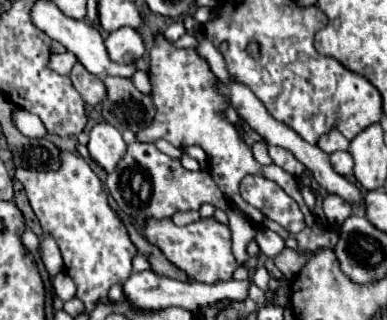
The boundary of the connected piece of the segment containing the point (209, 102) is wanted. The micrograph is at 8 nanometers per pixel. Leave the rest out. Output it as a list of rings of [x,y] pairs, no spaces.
[[[156,35],[154,47],[150,51],[148,75],[152,85],[150,99],[156,107],[156,115],[146,129],[136,133],[136,139],[144,143],[156,143],[158,139],[166,139],[178,149],[200,145],[210,157],[210,175],[216,181],[218,189],[256,225],[254,207],[240,197],[240,181],[246,175],[258,175],[258,173],[264,173],[264,177],[268,177],[270,173],[272,175],[270,179],[274,179],[272,169],[278,167],[274,163],[268,167],[260,165],[254,159],[252,149],[248,149],[248,145],[244,145],[244,141],[236,137],[234,125],[224,121],[220,113],[228,107],[228,101],[216,91],[214,87],[216,75],[210,71],[208,63],[194,49],[176,49],[162,35]]]

